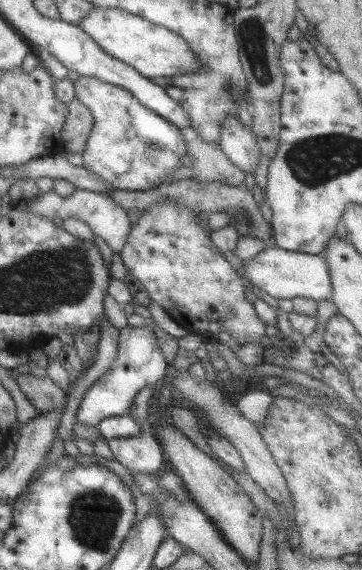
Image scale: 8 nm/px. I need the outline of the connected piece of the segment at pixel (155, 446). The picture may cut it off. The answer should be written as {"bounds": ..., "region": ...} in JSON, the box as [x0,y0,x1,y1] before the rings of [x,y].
{"bounds":[107,432,165,473],"region":[[[141,432],[131,437],[107,439],[118,462],[136,472],[160,473],[165,461],[159,440],[152,432]]]}

